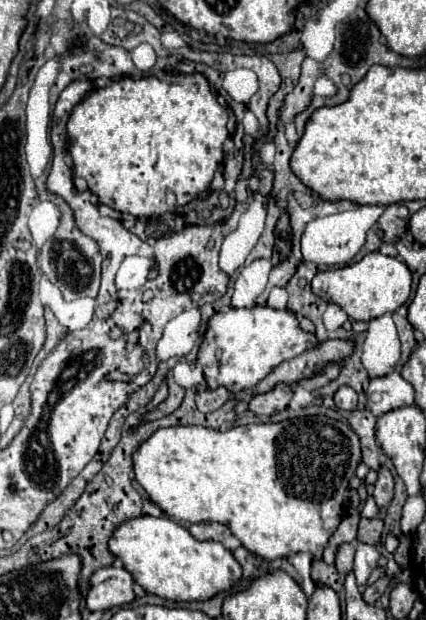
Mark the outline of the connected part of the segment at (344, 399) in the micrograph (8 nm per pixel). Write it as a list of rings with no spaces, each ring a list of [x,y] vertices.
[[[340,387],[334,395],[336,407],[344,409],[344,411],[356,411],[358,409],[358,393],[350,387]]]

